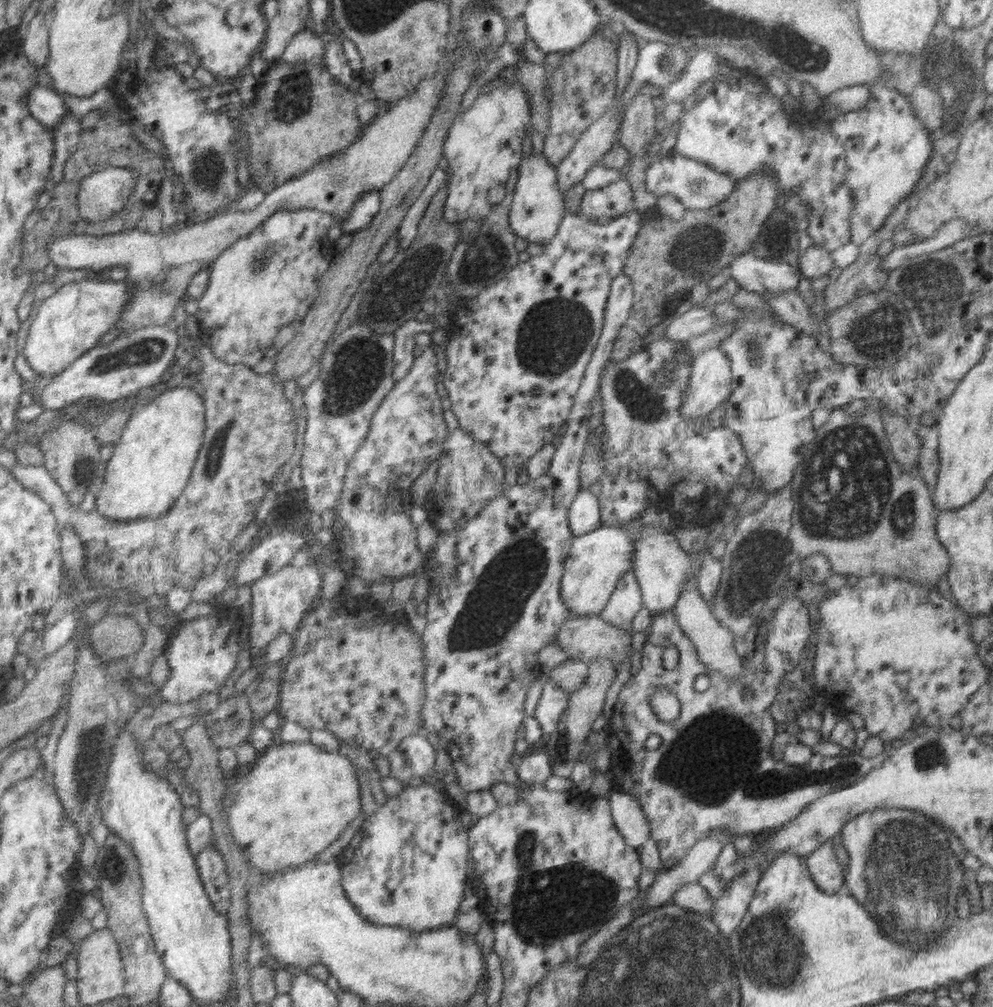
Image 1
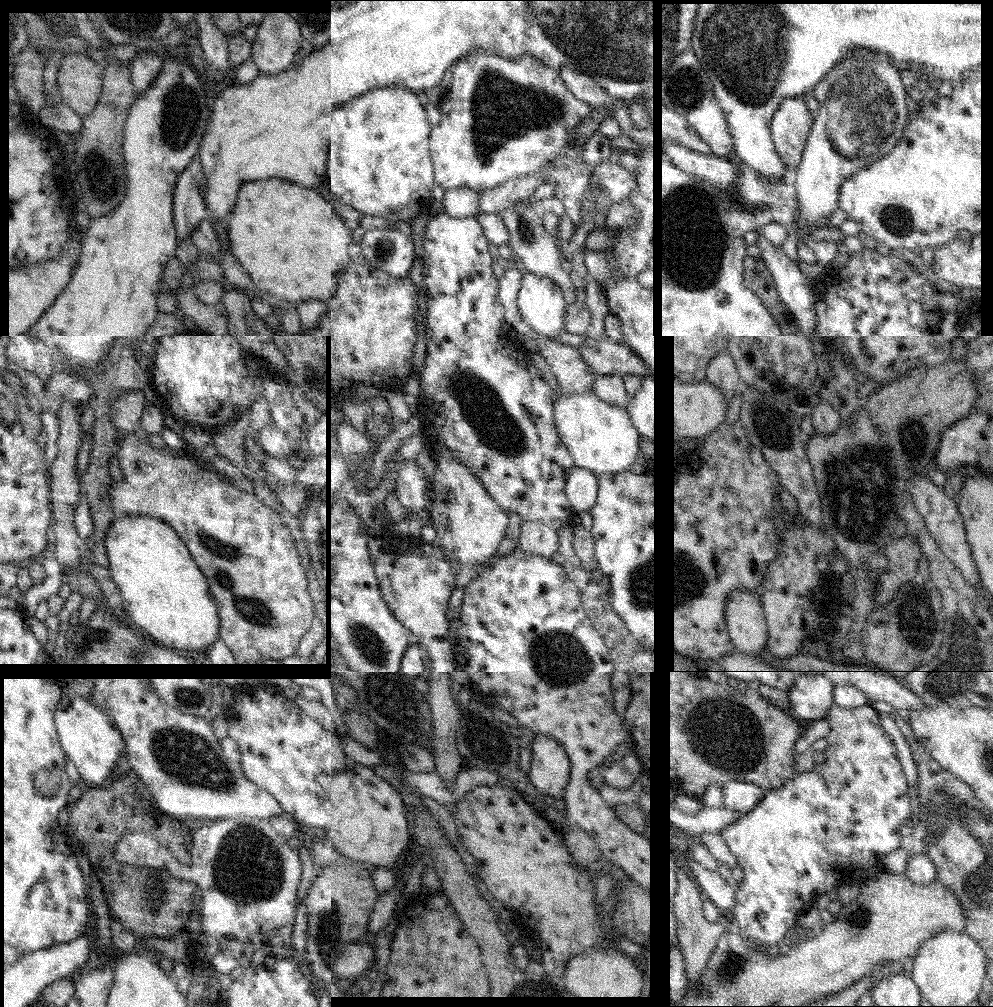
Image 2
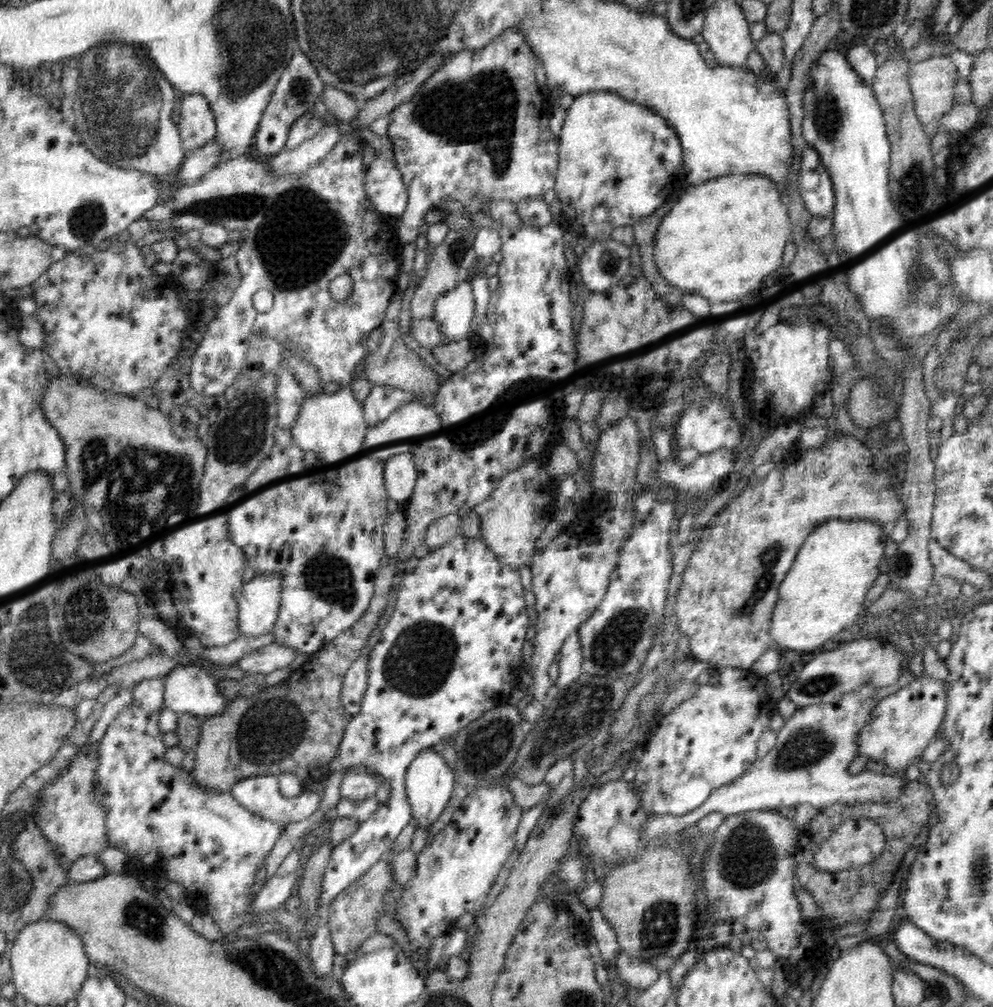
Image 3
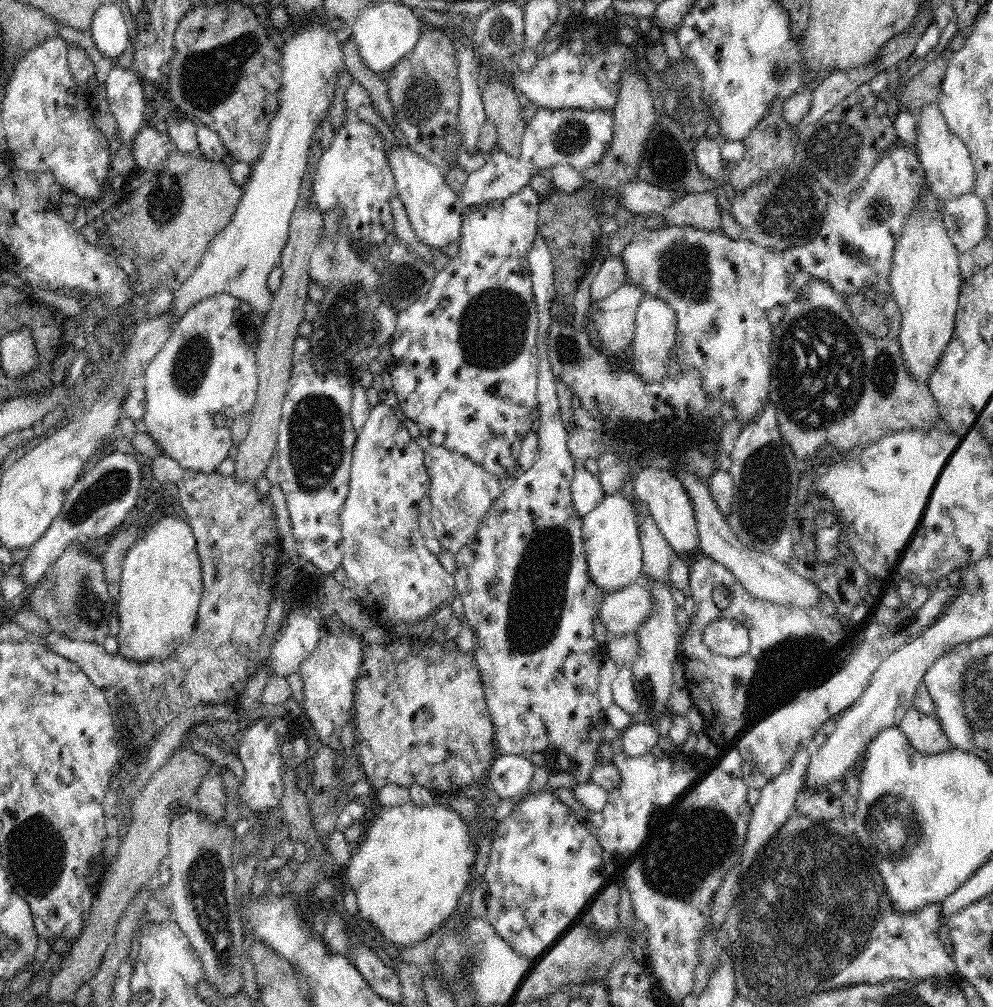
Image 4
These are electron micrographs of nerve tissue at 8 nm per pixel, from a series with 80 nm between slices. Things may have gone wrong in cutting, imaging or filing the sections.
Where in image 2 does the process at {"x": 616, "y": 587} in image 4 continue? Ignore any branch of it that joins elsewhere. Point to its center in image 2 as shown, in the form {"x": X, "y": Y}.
{"x": 601, "y": 437}

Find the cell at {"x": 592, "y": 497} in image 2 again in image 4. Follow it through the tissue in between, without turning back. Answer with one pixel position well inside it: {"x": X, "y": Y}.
{"x": 587, "y": 491}

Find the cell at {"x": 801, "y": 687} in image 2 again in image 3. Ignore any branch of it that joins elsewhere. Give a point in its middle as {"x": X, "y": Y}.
{"x": 190, "y": 689}

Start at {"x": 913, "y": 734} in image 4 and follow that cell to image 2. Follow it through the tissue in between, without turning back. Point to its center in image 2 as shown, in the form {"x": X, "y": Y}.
{"x": 790, "y": 128}

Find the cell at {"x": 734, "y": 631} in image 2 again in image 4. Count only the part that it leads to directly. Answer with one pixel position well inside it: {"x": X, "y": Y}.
{"x": 655, "y": 321}

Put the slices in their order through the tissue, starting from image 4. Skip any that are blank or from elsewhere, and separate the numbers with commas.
4, 1, 3, 2

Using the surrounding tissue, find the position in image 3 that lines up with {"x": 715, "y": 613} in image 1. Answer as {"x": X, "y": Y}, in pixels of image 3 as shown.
{"x": 291, "y": 383}

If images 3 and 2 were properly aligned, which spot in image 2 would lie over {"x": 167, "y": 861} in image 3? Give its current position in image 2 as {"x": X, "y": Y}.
{"x": 830, "y": 865}

